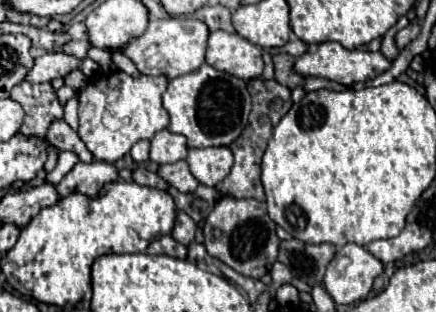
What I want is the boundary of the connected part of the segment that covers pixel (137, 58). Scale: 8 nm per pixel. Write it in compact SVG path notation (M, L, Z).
M189 17L159 19L159 21L149 21L147 31L125 47L125 55L145 75L165 75L167 79L175 79L179 75L197 71L205 63L207 39L209 39L209 29L199 19L189 19Z

